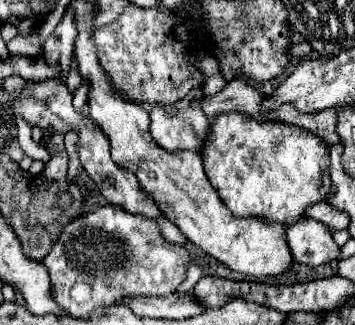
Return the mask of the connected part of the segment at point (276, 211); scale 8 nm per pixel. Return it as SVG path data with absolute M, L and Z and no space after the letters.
M242 112L218 114L208 126L208 138L204 138L200 154L212 186L236 216L262 216L270 222L292 224L304 216L308 204L326 200L330 192L328 146L316 134L286 122L260 122Z

